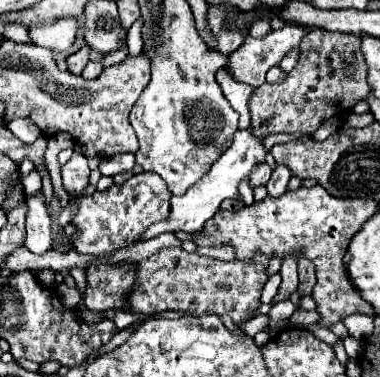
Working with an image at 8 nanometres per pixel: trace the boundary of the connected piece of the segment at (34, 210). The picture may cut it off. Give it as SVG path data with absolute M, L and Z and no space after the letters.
M43 192L27 196L27 238L25 248L33 254L43 254L51 250L51 230L49 230L49 214Z

